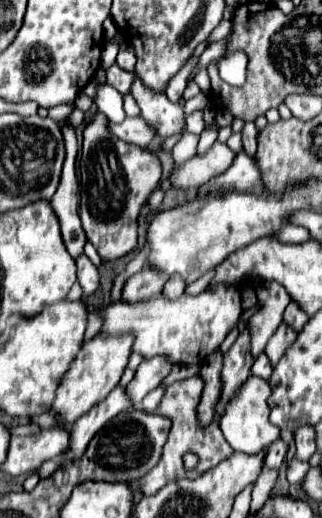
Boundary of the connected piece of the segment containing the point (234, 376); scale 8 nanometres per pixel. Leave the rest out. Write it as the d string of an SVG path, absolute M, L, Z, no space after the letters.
M246 328L238 336L238 340L232 344L232 348L224 354L224 364L222 364L222 372L220 372L220 380L222 380L220 402L218 402L220 408L224 408L226 402L230 402L230 398L234 398L234 394L238 392L238 386L242 386L242 382L246 382L250 366L252 366L250 334Z

